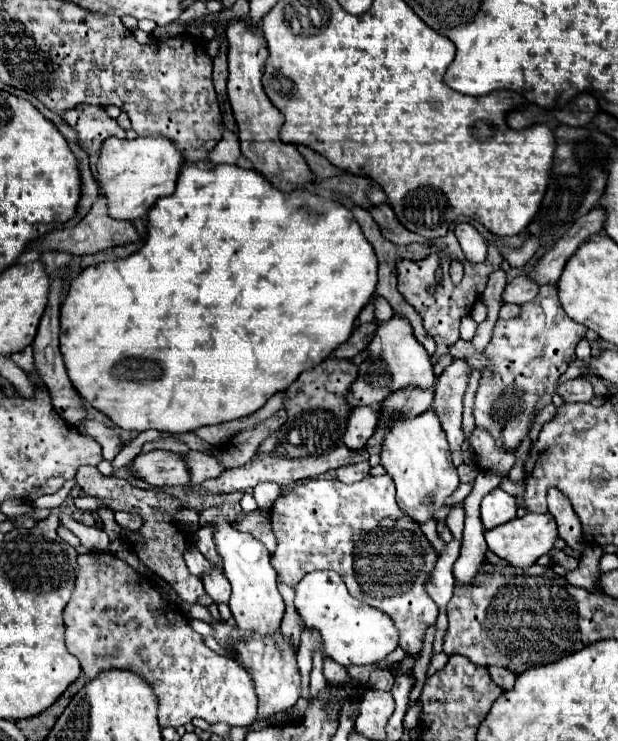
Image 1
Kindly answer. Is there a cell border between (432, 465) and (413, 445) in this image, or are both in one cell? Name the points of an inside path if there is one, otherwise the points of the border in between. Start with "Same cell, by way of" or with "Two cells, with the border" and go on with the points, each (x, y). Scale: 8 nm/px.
Same cell, by way of (422, 455)

